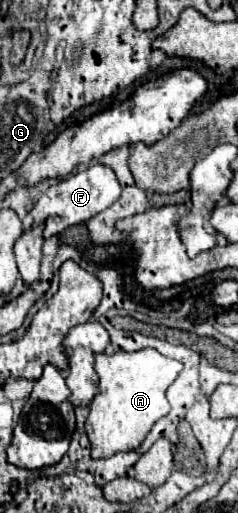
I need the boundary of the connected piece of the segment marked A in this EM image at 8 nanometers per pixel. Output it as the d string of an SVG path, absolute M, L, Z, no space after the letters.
M153 348L139 352L95 354L95 372L99 376L99 394L91 402L85 430L91 442L93 458L109 458L117 452L137 450L153 424L169 412L165 390L183 370L183 364L159 354Z

